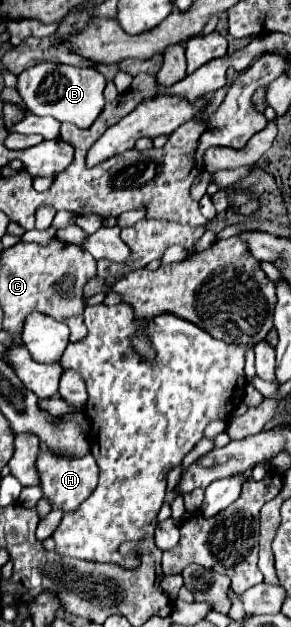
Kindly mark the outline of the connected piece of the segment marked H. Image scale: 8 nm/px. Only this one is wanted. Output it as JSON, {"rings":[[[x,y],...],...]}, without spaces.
{"rings":[[[46,449],[40,451],[38,457],[38,473],[40,473],[40,487],[44,491],[44,497],[52,501],[54,509],[62,511],[74,511],[90,497],[90,493],[96,489],[98,481],[98,465],[92,455],[86,457],[54,457]]]}

